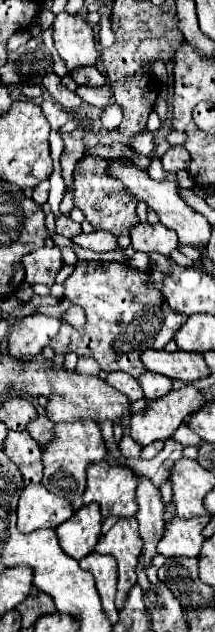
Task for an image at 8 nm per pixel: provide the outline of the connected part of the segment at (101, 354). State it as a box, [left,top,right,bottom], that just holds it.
[37,262,185,378]

